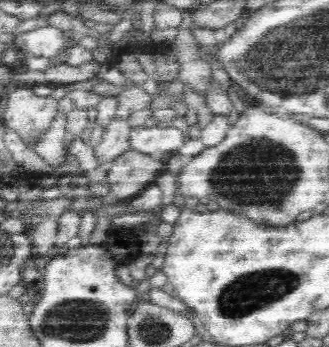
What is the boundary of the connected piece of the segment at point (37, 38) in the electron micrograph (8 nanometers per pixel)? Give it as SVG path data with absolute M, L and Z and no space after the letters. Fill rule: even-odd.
M46 25L26 32L21 42L24 52L52 59L58 55L63 46L63 31L58 27Z

